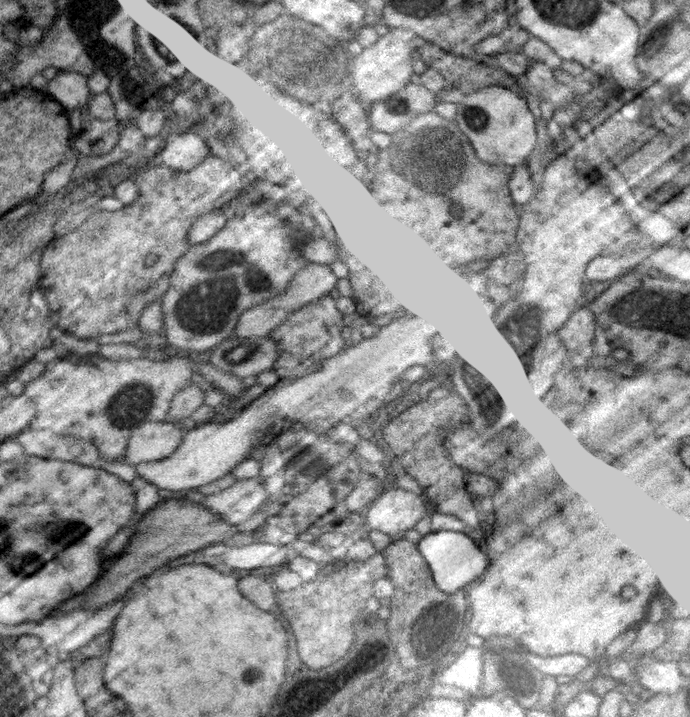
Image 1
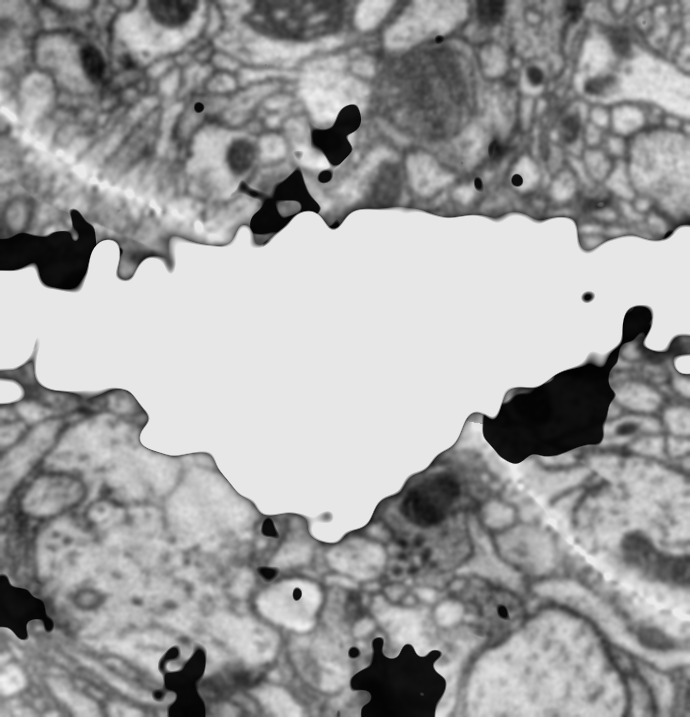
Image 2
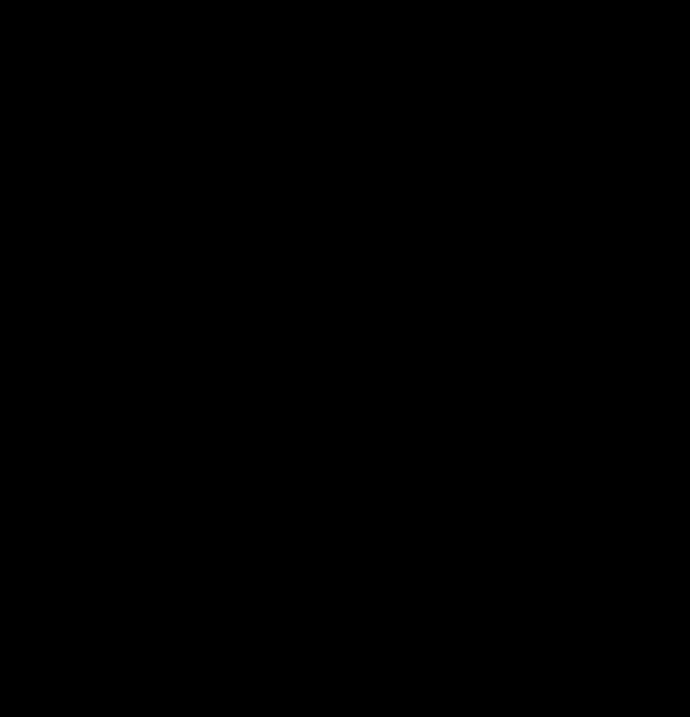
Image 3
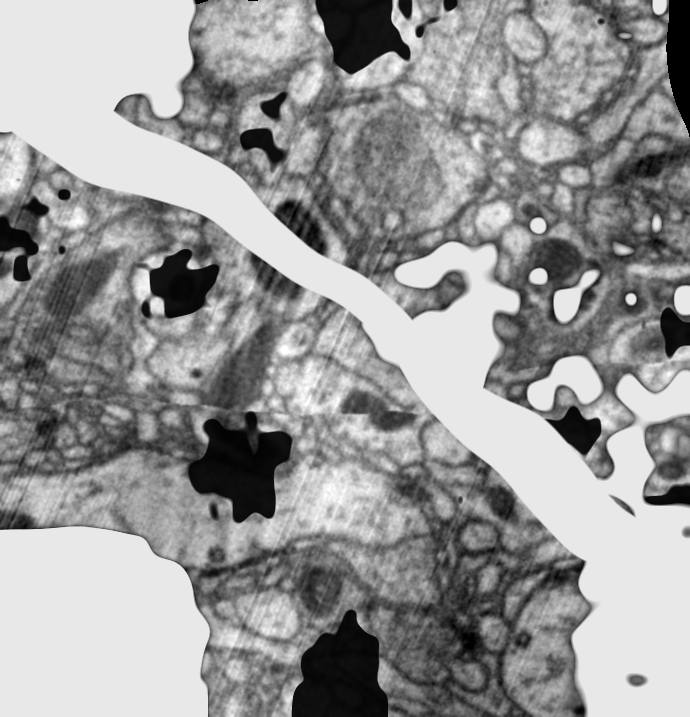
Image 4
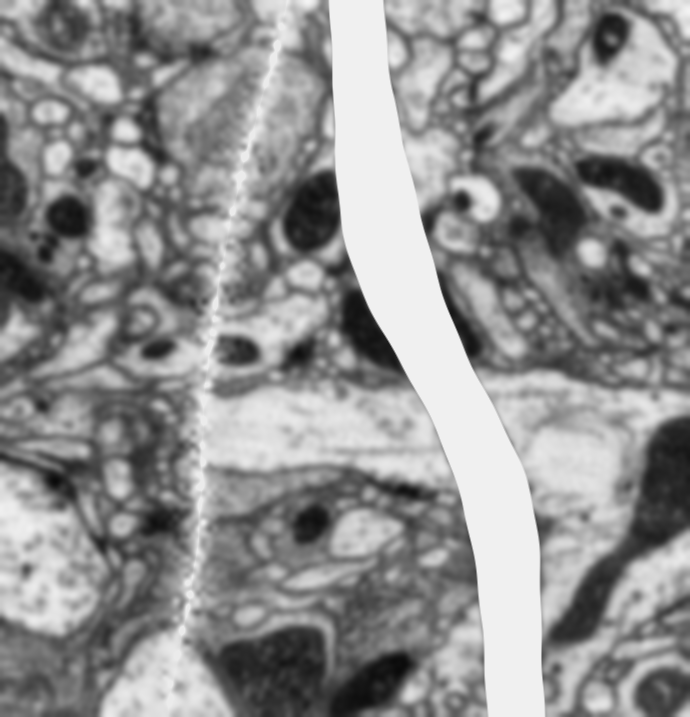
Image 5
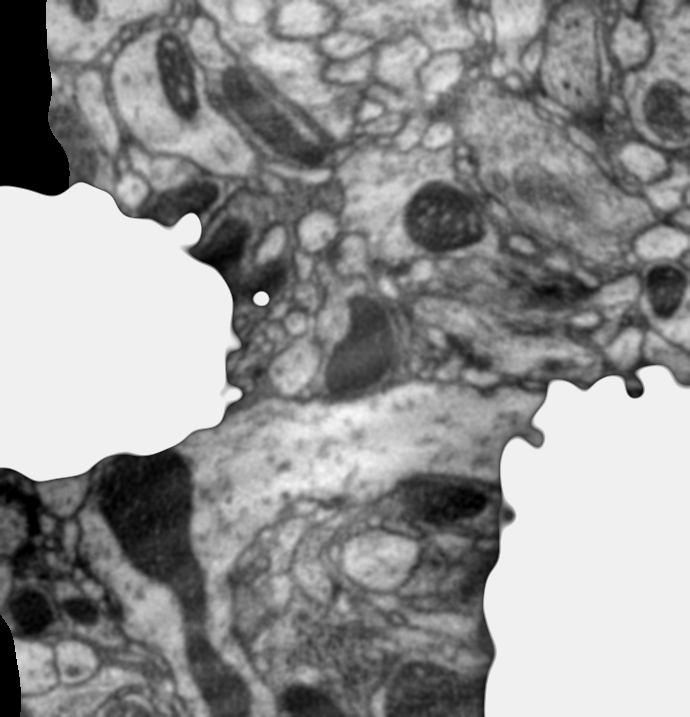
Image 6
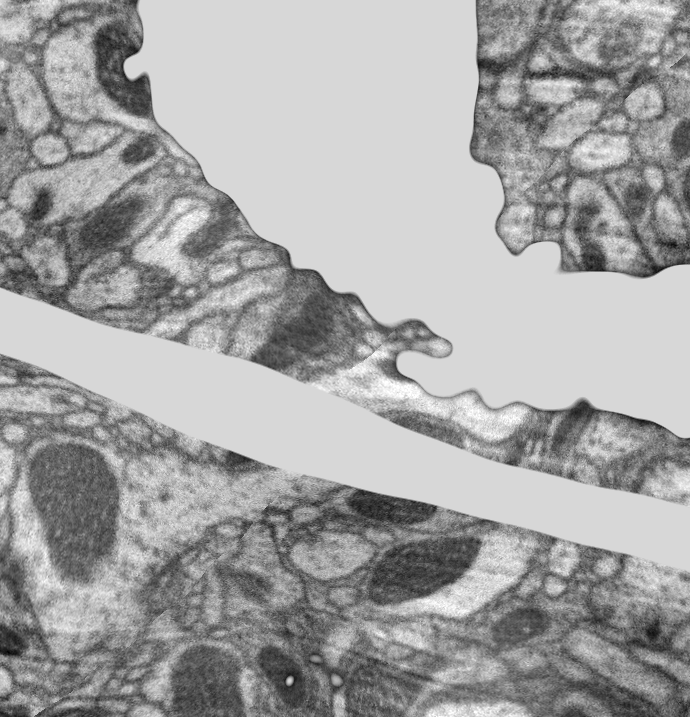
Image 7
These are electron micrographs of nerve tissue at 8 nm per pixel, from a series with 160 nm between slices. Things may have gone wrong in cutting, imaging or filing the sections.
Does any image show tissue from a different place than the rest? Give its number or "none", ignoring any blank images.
none

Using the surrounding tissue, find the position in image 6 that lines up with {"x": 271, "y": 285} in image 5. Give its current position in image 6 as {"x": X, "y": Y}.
{"x": 481, "y": 286}

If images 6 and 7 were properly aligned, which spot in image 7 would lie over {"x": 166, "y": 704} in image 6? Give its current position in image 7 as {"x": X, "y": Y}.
{"x": 118, "y": 701}

